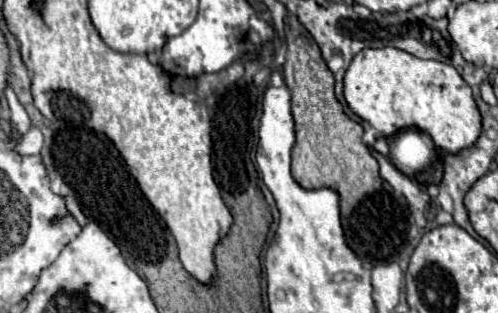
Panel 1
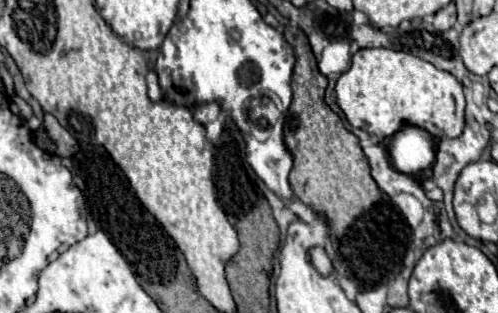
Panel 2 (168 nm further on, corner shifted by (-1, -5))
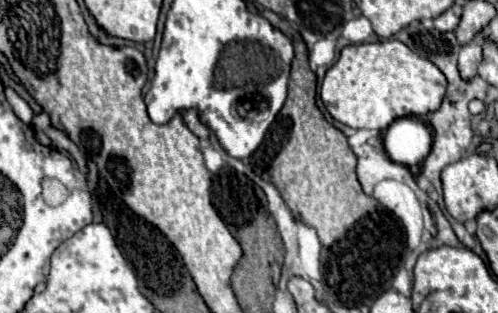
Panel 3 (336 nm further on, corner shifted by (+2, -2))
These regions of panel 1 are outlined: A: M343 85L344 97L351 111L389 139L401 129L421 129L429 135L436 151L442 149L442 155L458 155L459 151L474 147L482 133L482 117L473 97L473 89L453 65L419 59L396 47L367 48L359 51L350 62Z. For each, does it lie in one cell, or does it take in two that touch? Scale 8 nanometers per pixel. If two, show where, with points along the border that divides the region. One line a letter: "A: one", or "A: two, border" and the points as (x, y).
A: one

